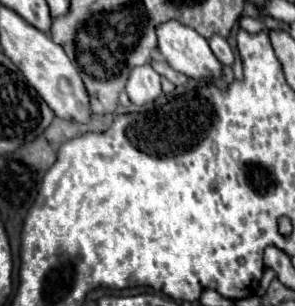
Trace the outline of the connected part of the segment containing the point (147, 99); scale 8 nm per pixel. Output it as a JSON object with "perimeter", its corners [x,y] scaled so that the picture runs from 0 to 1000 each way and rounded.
{"perimeter":[[[475,212],[441,232],[427,304],[454,343],[495,343],[542,317],[542,245],[508,212]]]}

